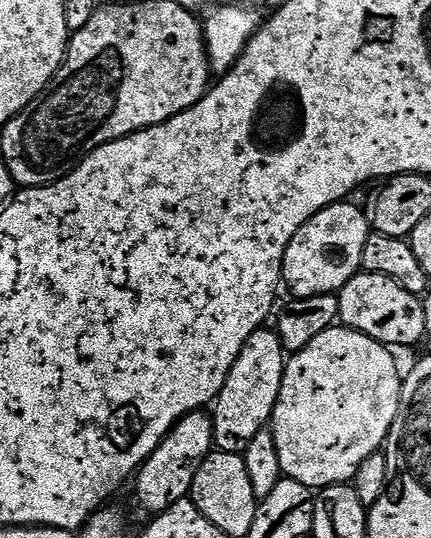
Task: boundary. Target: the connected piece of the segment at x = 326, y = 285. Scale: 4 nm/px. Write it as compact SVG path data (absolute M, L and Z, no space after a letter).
M353 202L332 204L315 214L291 238L281 259L281 279L289 287L293 298L311 298L340 293L341 287L362 271L363 246L371 234L369 217L364 207L356 208Z

